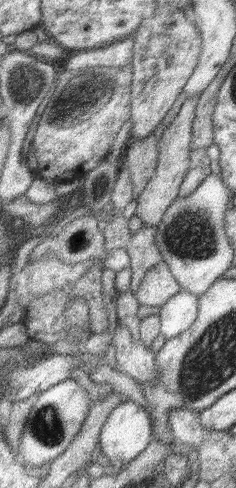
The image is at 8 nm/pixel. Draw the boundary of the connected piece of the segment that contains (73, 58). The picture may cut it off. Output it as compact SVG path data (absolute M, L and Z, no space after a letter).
M133 37L119 39L101 49L81 49L75 55L65 55L65 69L121 69L133 63Z

